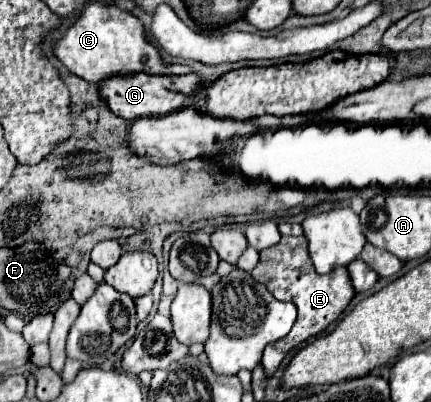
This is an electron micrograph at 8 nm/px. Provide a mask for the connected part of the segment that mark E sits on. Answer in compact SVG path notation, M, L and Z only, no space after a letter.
M282 236L282 240L260 252L260 262L258 266L252 270L252 278L260 284L264 284L270 294L276 296L276 300L284 300L284 302L292 302L298 308L298 320L292 326L290 334L274 344L270 344L264 350L262 356L262 366L266 370L266 376L272 378L282 362L282 358L286 356L286 352L290 352L294 346L306 342L310 336L318 336L320 332L324 332L350 304L350 300L354 298L354 286L348 278L348 270L346 266L338 266L334 268L330 274L316 274L314 264L310 260L308 254L308 240L306 236Z

